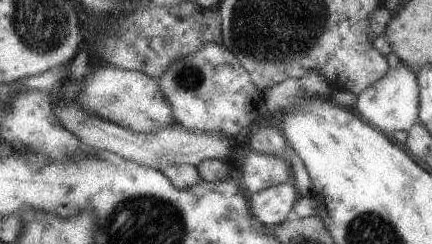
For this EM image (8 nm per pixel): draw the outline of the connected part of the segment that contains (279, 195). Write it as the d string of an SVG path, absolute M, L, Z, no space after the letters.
M286 181L248 195L251 216L264 228L281 223L295 203L296 191L292 183Z

